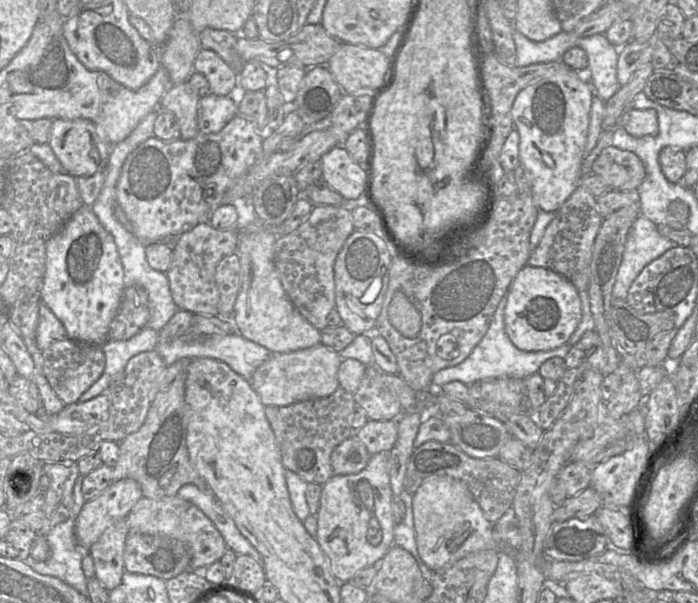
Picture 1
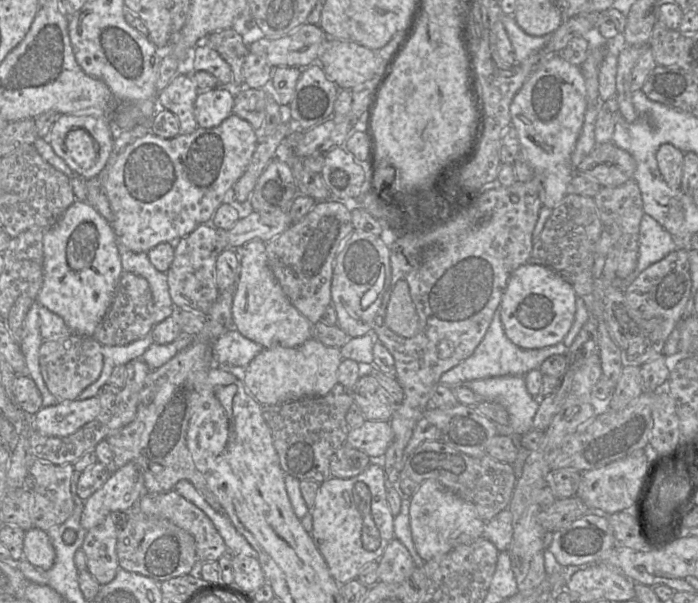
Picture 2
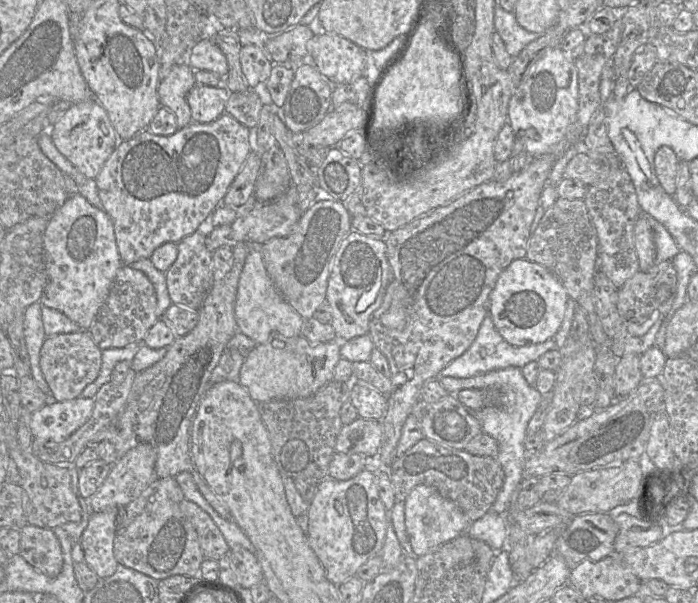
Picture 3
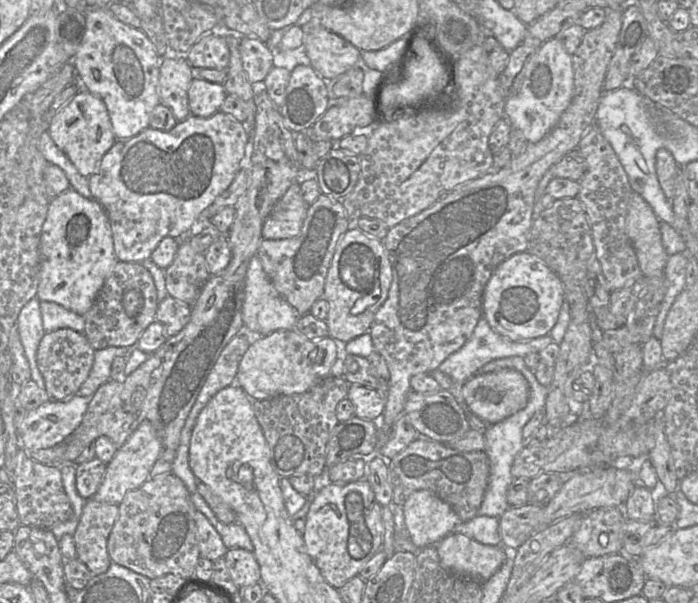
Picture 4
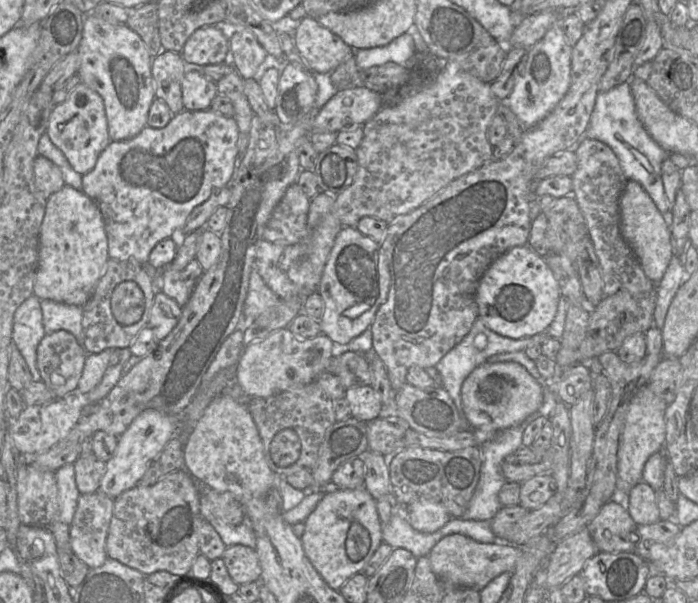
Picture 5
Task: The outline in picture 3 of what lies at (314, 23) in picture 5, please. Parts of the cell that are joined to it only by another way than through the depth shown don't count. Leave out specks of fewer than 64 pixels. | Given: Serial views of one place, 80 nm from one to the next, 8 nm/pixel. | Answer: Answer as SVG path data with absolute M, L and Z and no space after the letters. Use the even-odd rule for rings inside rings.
M333 32L316 34L308 43L308 54L312 56L318 70L329 80L332 85L341 85L353 82L362 76L365 70L367 51L373 50L365 50L352 41Z

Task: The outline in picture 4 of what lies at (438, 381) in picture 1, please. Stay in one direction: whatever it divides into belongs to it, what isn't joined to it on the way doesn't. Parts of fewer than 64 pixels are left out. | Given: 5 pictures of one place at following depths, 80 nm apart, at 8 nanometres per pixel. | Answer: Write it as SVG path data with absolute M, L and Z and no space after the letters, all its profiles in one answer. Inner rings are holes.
M482 316L471 336L471 338L456 352L451 354L447 357L442 364L438 367L438 370L444 374L447 374L449 377L452 378L452 385L448 392L450 392L463 409L467 421L470 425L470 429L479 431L481 433L485 433L488 424L476 416L471 410L469 409L463 395L462 395L462 387L463 385L487 363L500 359L506 358L511 356L520 356L525 357L529 353L532 352L540 352L545 347L553 342L553 339L549 334L536 337L533 339L522 340L522 341L511 341L510 339L500 335L499 333L495 332L491 326L489 325L488 321L484 316Z

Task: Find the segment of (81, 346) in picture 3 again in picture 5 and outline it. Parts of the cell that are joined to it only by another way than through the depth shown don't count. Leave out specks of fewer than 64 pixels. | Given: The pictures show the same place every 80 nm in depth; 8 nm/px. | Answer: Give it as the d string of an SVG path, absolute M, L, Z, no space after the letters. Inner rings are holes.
M68 331L46 334L37 347L37 368L42 381L62 398L78 387L87 353Z

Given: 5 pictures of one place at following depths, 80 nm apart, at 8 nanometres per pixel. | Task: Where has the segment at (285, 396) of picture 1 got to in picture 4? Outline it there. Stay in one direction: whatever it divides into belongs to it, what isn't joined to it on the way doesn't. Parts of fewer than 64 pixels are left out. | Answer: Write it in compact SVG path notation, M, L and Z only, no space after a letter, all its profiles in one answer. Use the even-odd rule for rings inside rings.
M278 330L258 338L249 345L241 359L236 382L255 400L267 400L281 395L308 391L330 375L337 359L336 342L331 337L310 340L296 330Z

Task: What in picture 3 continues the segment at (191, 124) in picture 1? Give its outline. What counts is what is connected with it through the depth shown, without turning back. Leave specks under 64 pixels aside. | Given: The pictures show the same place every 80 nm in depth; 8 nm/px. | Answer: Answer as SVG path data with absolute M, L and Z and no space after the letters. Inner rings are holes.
M187 63L173 65L167 76L159 82L157 91L160 105L175 115L178 128L192 122L187 94L195 84L194 70Z

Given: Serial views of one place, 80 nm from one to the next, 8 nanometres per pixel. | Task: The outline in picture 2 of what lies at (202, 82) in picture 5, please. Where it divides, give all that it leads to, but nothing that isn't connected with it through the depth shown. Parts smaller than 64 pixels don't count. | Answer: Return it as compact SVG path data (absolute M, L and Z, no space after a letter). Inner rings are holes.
M232 85L231 87L199 91L194 103L198 126L202 128L217 127L233 114L234 94L242 88L244 87Z

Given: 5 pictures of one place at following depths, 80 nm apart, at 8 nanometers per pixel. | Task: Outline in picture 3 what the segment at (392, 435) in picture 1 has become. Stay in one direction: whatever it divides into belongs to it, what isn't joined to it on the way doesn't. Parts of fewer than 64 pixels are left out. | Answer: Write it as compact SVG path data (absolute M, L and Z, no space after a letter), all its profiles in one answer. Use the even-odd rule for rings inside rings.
M357 418L349 425L343 425L336 440L335 453L374 456L378 453L383 436L380 420Z

